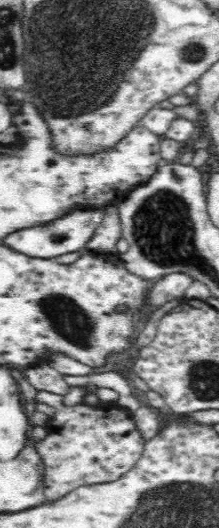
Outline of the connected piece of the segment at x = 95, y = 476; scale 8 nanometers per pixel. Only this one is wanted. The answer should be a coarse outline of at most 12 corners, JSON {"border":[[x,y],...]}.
{"border":[[124,406],[54,407],[40,456],[56,501],[116,481],[140,459],[144,435]]}

